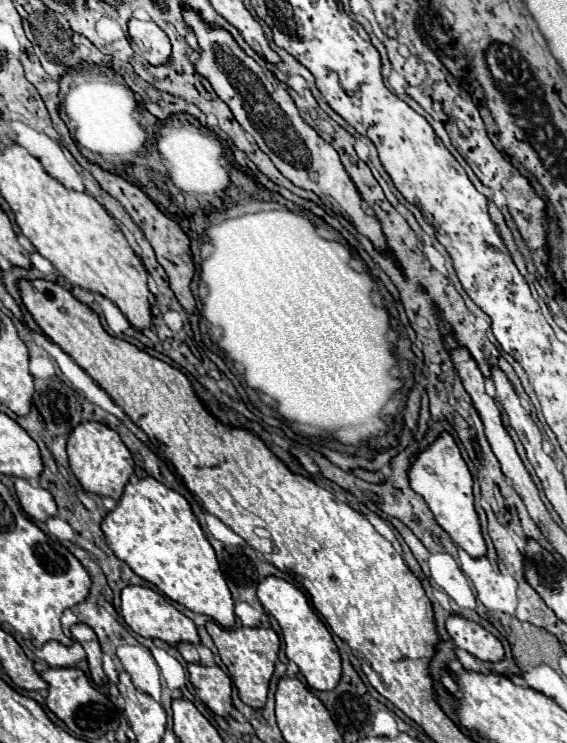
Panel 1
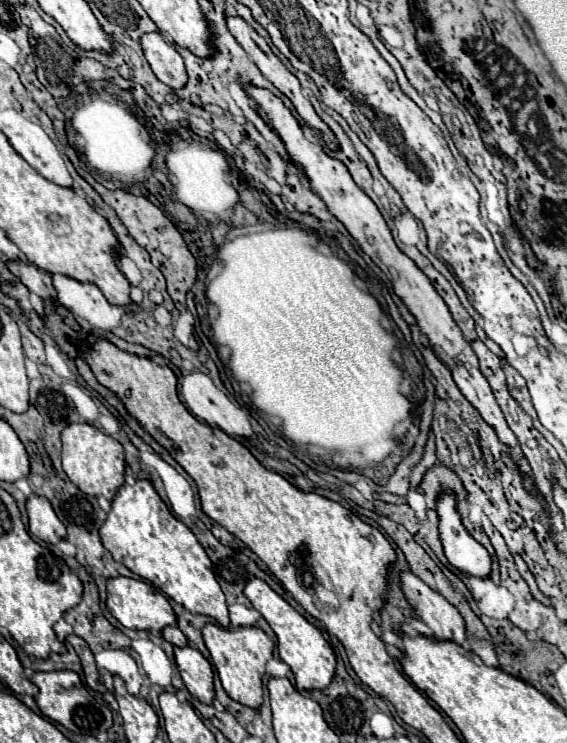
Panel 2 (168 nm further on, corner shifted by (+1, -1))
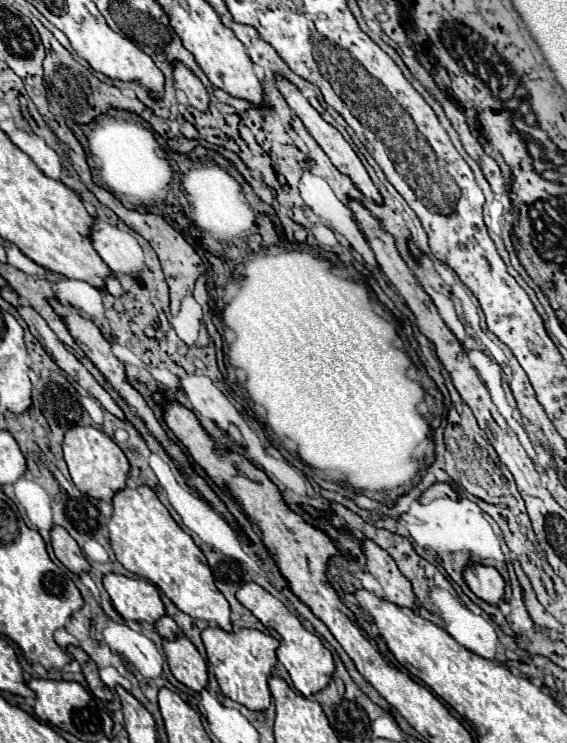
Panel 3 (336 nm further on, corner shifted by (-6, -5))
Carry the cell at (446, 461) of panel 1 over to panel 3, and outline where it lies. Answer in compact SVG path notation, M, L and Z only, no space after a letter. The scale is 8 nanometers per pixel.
M466 565L464 569L464 581L472 589L474 595L488 603L500 603L504 595L504 579L496 571L496 567L490 565Z

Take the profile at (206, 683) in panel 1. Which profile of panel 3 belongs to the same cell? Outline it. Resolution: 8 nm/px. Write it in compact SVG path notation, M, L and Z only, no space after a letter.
M184 635L174 641L164 641L164 653L172 675L194 691L204 691L208 685L208 667L192 641Z

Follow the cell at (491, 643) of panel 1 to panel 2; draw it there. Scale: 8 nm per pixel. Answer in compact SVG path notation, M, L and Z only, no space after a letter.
M401 571L399 581L407 603L437 639L451 639L459 645L465 641L465 623L459 611L443 595L429 589L411 571Z

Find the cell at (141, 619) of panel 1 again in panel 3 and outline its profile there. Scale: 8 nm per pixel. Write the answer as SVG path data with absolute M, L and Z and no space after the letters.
M108 573L104 575L104 589L124 621L154 625L166 615L158 589L146 579L130 579L126 575Z

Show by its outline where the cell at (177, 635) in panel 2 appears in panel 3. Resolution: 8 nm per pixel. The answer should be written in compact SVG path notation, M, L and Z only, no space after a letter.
M168 615L166 617L162 617L162 619L158 619L156 621L156 631L164 637L164 639L168 639L168 641L174 641L178 635L180 635L180 627L174 623L174 619L170 619Z

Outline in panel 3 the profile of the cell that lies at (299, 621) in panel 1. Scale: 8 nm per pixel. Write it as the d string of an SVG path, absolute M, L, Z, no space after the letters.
M244 583L238 593L236 593L238 601L250 609L262 623L264 627L280 641L280 647L276 651L278 661L286 667L286 671L292 677L294 687L304 695L314 695L316 691L324 689L324 685L328 685L328 681L332 681L332 673L334 673L334 657L330 653L330 649L326 649L320 641L318 635L314 635L312 631L308 631L300 619L286 609L286 605L282 601L278 601L276 597L272 597L266 589L262 589L256 583Z

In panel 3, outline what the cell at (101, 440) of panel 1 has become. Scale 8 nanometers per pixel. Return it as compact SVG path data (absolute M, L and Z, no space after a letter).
M72 427L64 439L64 461L68 465L70 477L74 485L88 493L94 499L102 499L112 503L114 493L126 487L126 477L130 471L128 457L124 451L100 429L96 427Z

